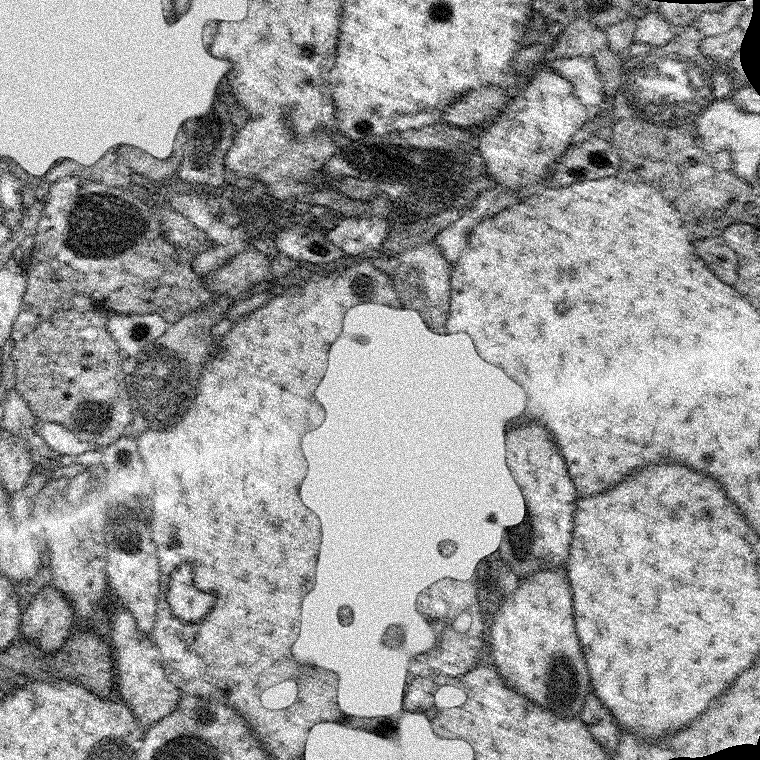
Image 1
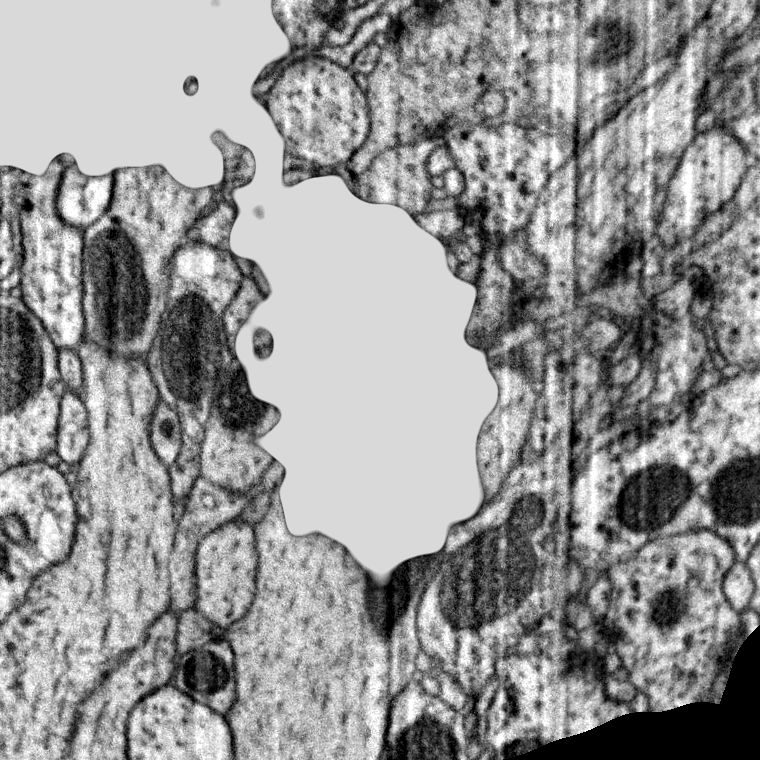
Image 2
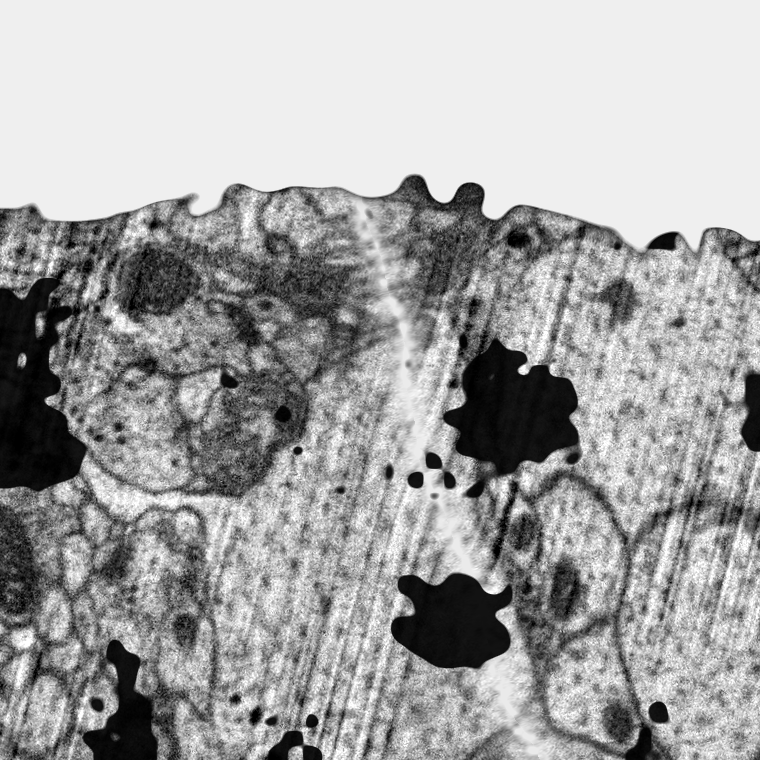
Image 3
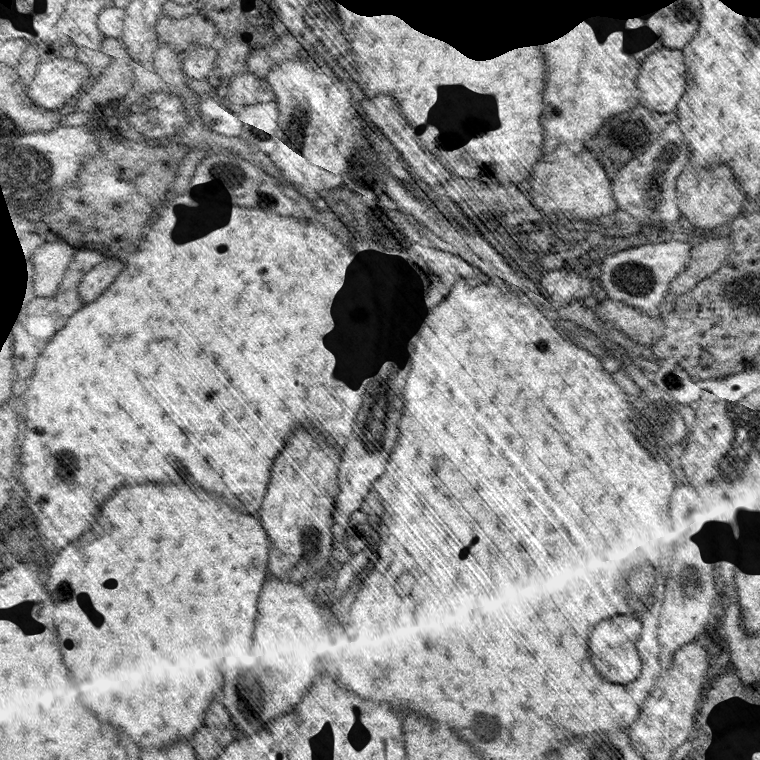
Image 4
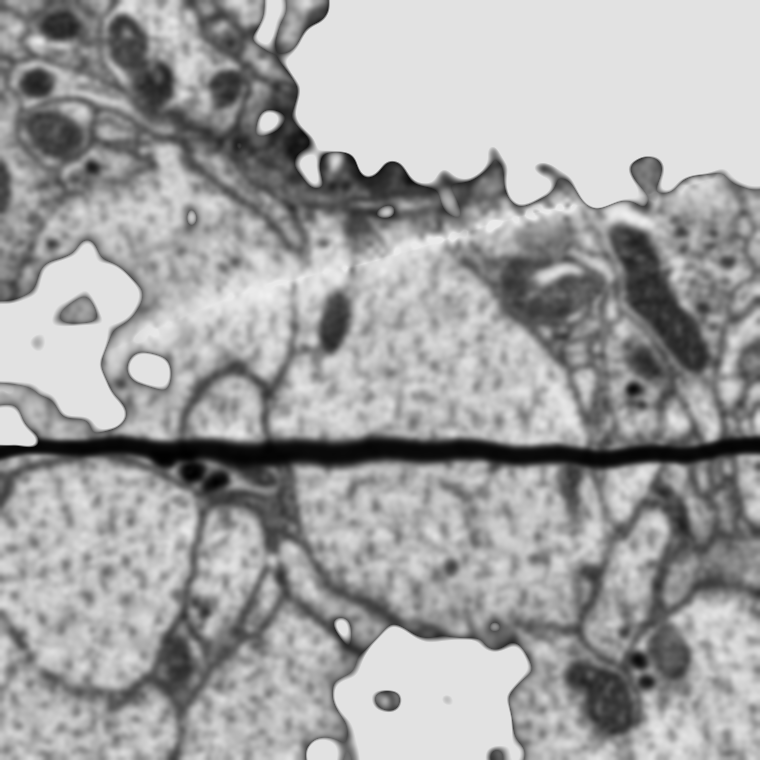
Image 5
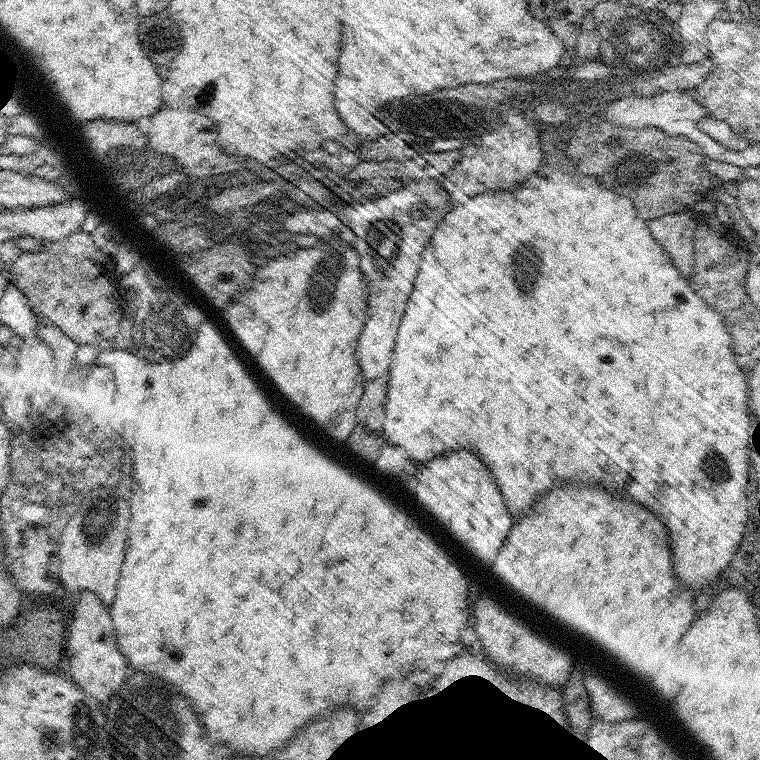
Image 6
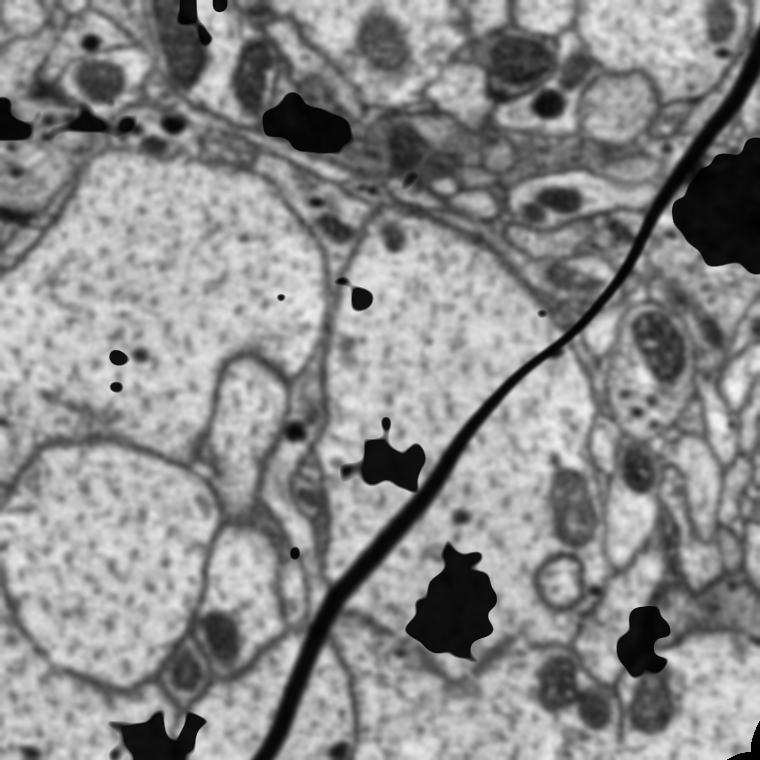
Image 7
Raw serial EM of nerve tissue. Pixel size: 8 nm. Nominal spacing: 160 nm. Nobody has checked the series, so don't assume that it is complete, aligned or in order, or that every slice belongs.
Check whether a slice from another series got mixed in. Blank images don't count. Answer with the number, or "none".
2

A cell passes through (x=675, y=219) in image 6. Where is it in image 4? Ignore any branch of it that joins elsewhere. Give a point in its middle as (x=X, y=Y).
(x=91, y=285)

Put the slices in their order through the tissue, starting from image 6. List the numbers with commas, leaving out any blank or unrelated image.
6, 3, 1, 4, 7, 5

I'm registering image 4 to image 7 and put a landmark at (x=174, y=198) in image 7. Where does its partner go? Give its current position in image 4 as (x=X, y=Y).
(x=245, y=231)

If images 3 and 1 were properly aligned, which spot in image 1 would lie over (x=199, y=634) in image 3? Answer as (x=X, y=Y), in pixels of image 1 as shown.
(x=145, y=576)

